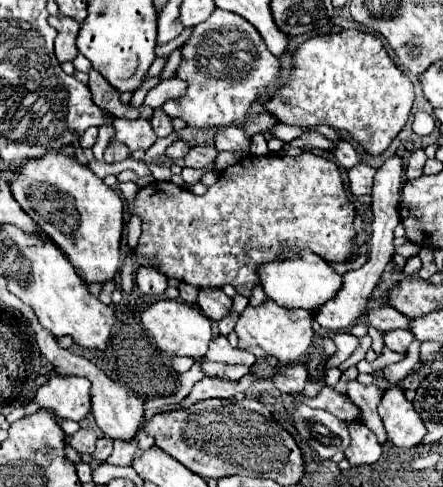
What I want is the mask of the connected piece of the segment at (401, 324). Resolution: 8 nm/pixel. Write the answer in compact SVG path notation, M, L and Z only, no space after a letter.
M379 306L367 310L367 324L377 328L379 332L387 332L395 328L409 328L409 318L405 318L401 312L397 312L391 306Z

